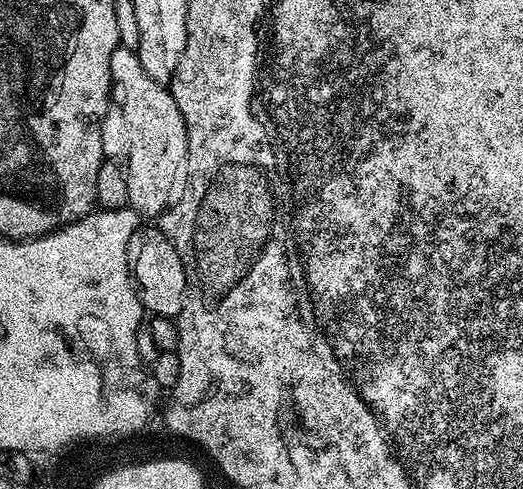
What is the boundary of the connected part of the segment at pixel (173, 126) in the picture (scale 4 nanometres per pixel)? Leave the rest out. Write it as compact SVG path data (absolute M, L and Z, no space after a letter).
M120 45L110 62L110 104L102 122L102 154L124 169L129 206L139 216L161 216L186 188L188 137L184 117L169 86L152 81L140 65L137 50Z

